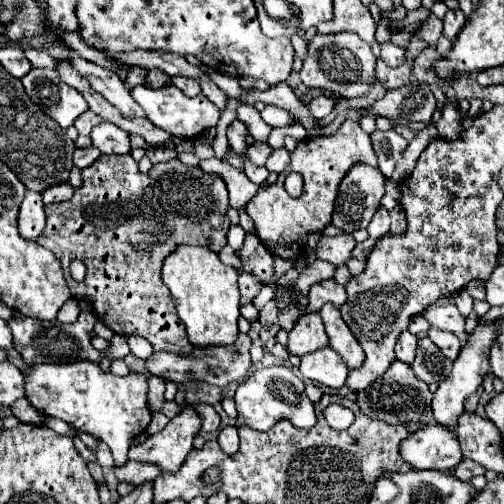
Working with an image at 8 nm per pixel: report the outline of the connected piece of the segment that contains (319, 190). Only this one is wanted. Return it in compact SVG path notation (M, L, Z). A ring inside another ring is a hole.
M361 106L349 108L345 122L335 136L301 140L295 152L291 154L291 164L287 172L279 174L275 184L259 190L247 204L247 214L253 218L257 226L257 236L261 238L261 242L267 246L271 254L279 256L279 248L291 248L293 242L299 242L303 246L311 232L323 232L323 228L329 226L331 222L333 202L337 198L337 188L343 176L355 164L377 166L377 156L373 152L371 138L359 126L361 118L363 118ZM289 172L299 172L303 176L303 194L299 198L289 196L283 186ZM263 218L269 218L269 220L263 220Z

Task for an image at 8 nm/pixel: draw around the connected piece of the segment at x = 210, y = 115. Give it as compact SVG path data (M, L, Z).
M171 84L157 88L157 90L151 90L145 86L135 86L131 90L131 96L135 98L135 102L139 102L139 106L143 108L143 112L151 124L155 124L157 128L161 128L169 134L181 136L181 138L199 138L205 130L217 126L219 116L221 116L219 108L209 98L205 98L205 94L187 98L179 88L175 88Z

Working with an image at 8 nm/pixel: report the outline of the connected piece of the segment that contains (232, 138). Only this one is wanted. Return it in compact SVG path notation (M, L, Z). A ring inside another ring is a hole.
M233 120L231 126L227 128L227 140L229 140L229 146L235 148L235 152L243 158L245 150L247 150L247 142L245 142L245 124L239 122L239 120Z

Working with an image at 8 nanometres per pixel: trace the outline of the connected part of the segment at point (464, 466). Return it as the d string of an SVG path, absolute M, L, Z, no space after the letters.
M461 460L459 466L455 468L455 476L463 482L469 482L473 476L479 476L479 474L485 474L485 468L473 460Z

